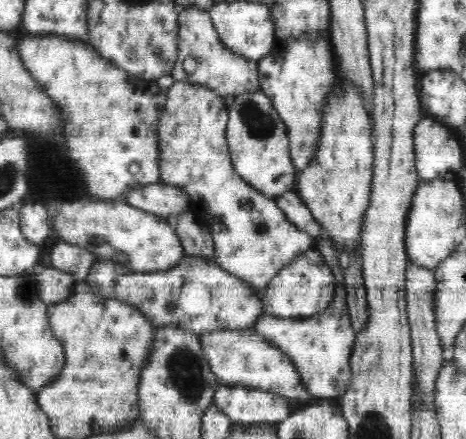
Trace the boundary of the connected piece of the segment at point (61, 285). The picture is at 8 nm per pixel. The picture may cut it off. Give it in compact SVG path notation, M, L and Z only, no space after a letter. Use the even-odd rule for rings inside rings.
M44 268L42 273L36 275L36 287L39 298L46 303L58 303L70 297L76 279L54 268Z

